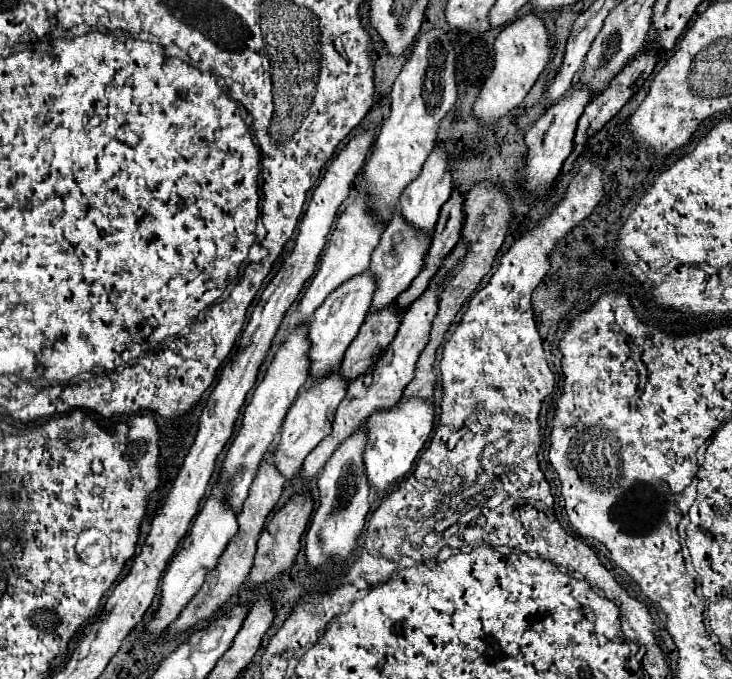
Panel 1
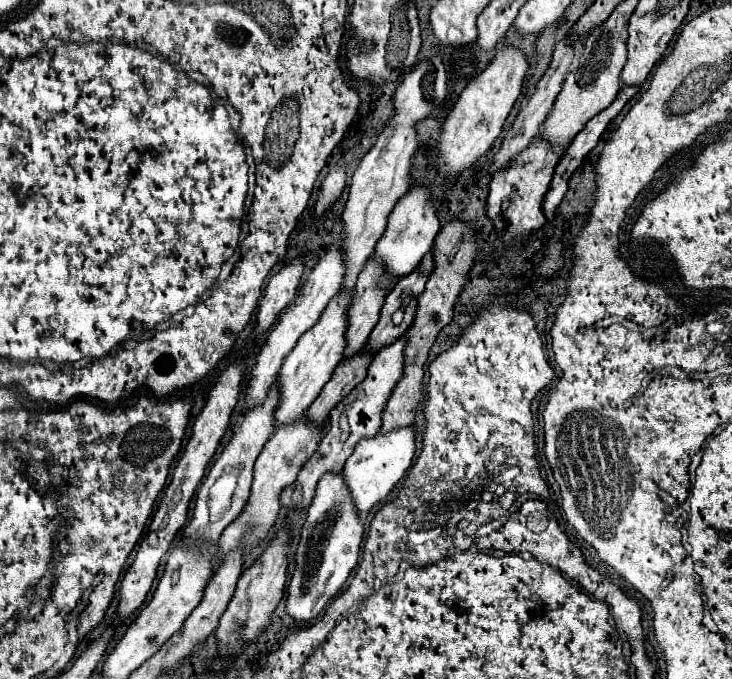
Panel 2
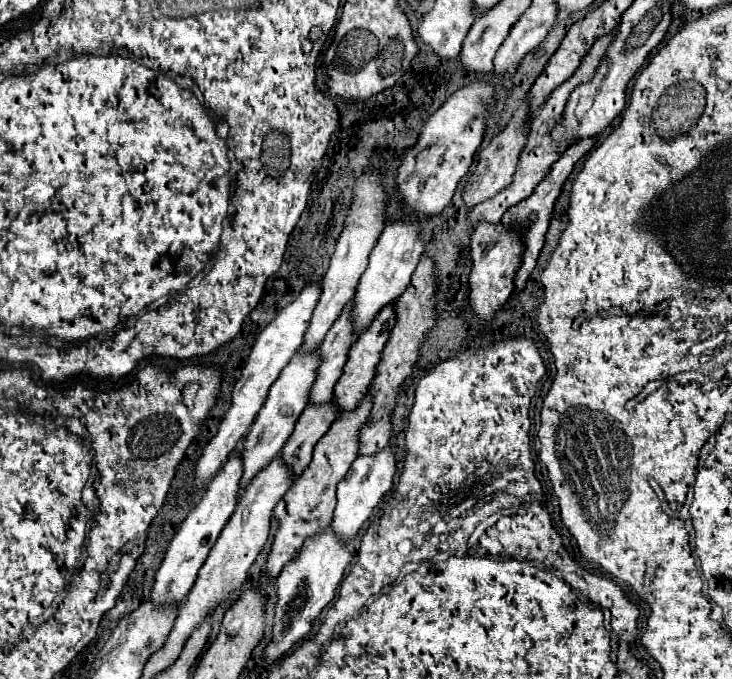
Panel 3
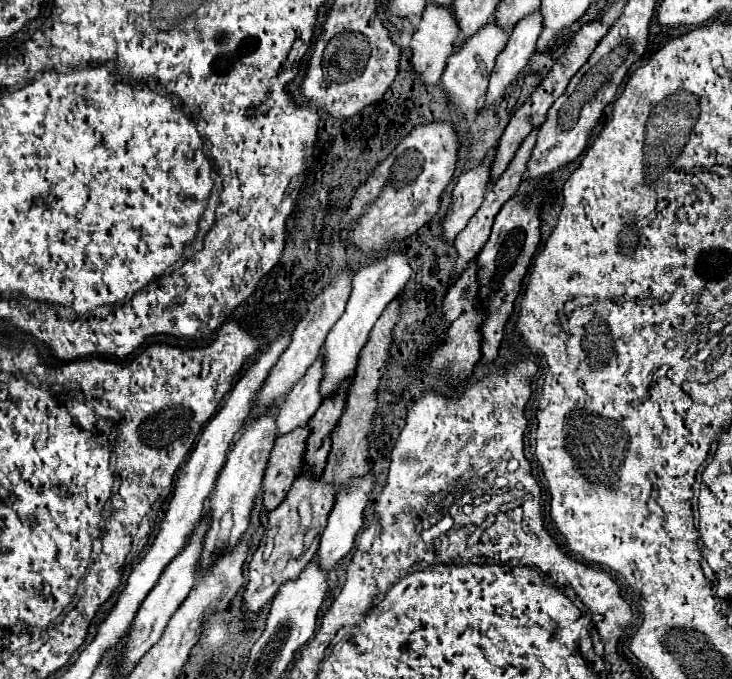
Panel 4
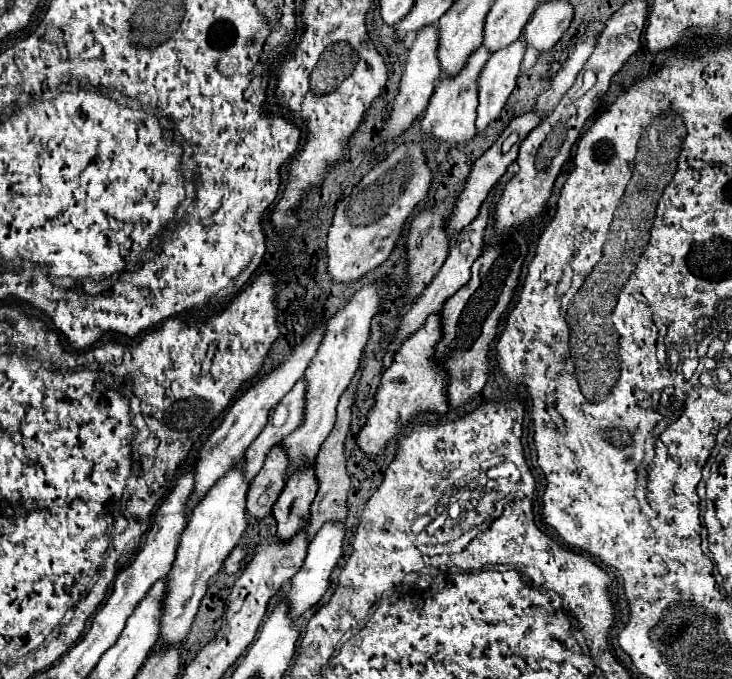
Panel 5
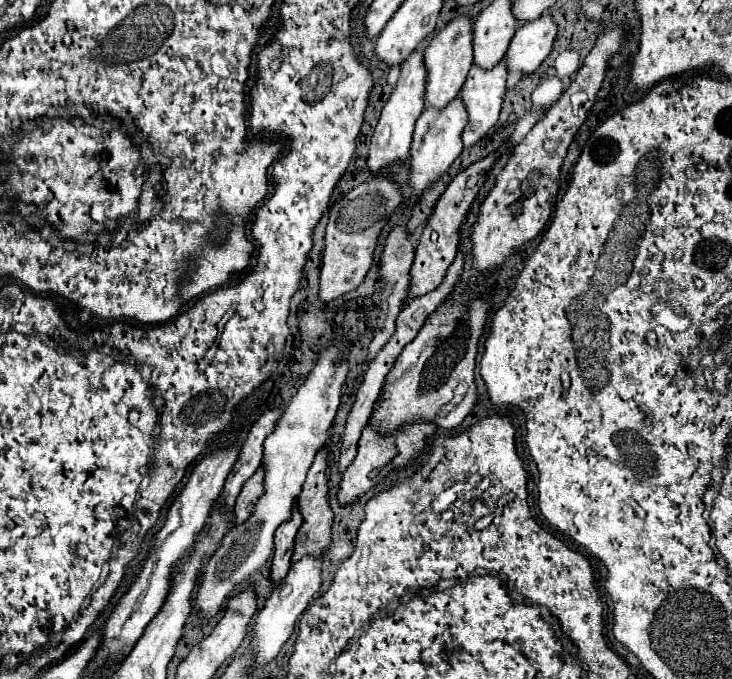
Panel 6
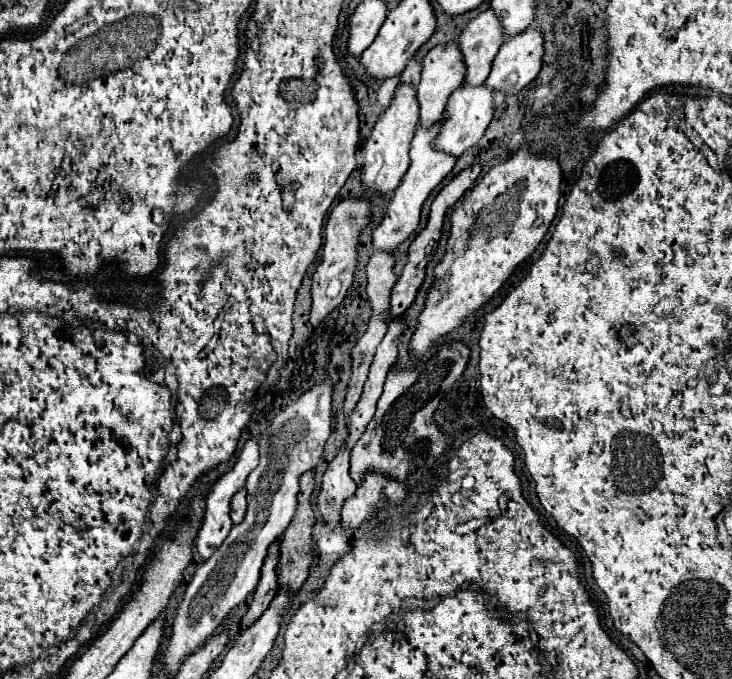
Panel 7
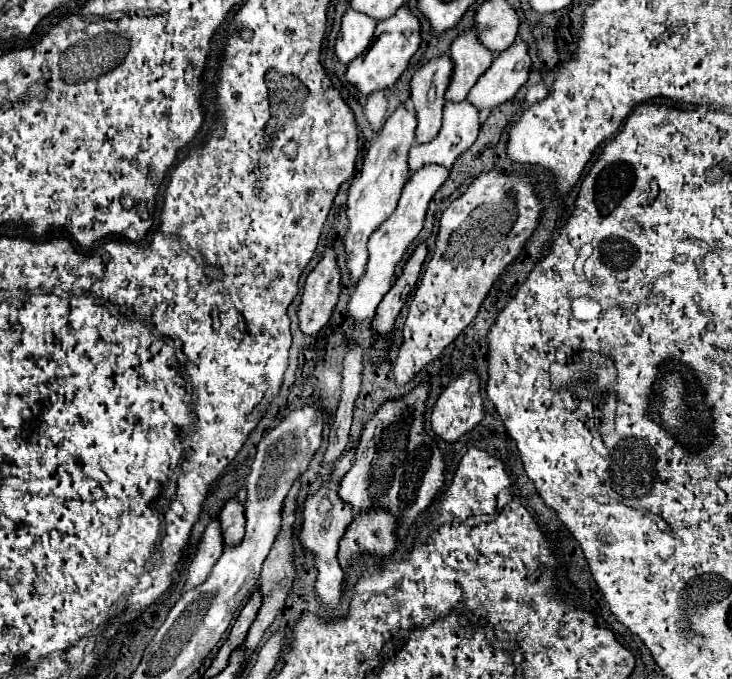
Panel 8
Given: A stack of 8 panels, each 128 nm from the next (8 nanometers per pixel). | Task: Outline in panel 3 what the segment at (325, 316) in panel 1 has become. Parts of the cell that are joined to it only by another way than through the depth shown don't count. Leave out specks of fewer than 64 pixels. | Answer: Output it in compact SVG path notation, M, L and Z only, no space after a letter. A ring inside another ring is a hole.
M312 350L312 354L296 352L292 362L280 372L278 380L272 384L264 406L260 408L248 436L244 438L244 476L240 486L244 488L284 446L288 434L292 434L292 426L296 426L296 418L300 418L300 410L308 406L308 390L312 390L312 382L316 380L316 366L320 364L320 350Z

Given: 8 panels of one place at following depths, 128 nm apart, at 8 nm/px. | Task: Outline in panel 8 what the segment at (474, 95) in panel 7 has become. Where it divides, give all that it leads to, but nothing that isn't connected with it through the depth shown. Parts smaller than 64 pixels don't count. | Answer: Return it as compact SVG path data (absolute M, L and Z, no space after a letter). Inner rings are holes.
M464 100L464 102L446 102L444 104L444 118L442 118L442 128L438 132L438 136L428 142L428 144L414 144L410 148L410 158L408 158L408 166L410 166L410 174L412 170L418 170L424 164L440 164L450 168L454 164L454 160L468 150L480 132L480 110L476 110L476 106L472 106L472 102Z

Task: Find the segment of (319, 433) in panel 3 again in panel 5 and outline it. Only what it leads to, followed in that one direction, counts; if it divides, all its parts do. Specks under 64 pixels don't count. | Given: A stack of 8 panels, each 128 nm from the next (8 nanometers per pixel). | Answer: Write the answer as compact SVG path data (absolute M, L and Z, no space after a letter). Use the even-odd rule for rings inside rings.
M274 446L266 454L266 462L262 470L256 474L256 478L250 484L248 490L248 514L254 518L264 518L272 514L272 506L276 498L280 496L280 490L284 490L288 474L288 454L284 446Z

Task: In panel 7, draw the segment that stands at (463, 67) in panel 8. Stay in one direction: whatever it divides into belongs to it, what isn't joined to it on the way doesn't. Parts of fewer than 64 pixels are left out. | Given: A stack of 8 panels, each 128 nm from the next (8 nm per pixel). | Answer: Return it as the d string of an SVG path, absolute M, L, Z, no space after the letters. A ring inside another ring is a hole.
M492 8L484 10L482 14L478 14L478 16L464 28L464 32L460 34L460 40L458 40L460 50L462 50L462 54L464 54L464 62L466 62L466 80L464 80L464 84L478 86L478 84L482 84L482 82L488 78L490 68L492 68L492 60L494 60L494 56L498 54L502 42L504 42L504 28L500 26L500 18L496 18L496 16L492 14Z

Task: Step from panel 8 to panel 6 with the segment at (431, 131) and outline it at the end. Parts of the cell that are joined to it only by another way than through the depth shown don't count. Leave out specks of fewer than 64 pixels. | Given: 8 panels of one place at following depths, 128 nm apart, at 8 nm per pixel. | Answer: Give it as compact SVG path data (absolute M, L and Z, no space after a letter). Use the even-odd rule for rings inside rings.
M452 18L438 34L430 38L428 48L424 50L424 62L428 66L426 80L426 102L442 108L446 106L464 86L464 78L472 66L472 18Z

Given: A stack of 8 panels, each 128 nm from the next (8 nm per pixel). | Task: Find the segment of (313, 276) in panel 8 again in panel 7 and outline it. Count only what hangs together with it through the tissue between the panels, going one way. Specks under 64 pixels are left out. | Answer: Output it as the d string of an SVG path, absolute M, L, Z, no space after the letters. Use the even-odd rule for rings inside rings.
M364 196L358 198L346 198L338 202L328 216L326 228L324 228L324 254L322 262L318 264L312 280L312 312L310 312L310 324L318 326L334 308L340 306L344 300L348 288L354 282L356 268L358 268L358 246L362 230L370 224L370 200Z

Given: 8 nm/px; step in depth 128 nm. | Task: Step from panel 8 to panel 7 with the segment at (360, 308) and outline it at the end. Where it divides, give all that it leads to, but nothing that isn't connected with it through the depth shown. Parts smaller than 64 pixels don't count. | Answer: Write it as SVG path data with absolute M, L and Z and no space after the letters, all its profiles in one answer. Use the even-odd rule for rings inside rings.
M444 118L442 122L438 122L436 126L432 126L432 130L424 130L424 126L416 126L416 134L414 134L414 140L410 144L410 168L408 172L404 174L400 186L396 188L394 192L394 198L392 202L388 204L386 208L386 214L384 214L384 220L382 224L374 230L374 248L380 248L380 250L386 250L386 252L392 252L398 248L400 242L404 242L418 226L420 222L420 208L424 204L424 200L428 198L428 194L450 174L450 170L454 168L456 164L456 156L452 154L444 154L442 150L436 150L434 146L434 140L436 140L436 132L440 134L440 126L444 124Z

